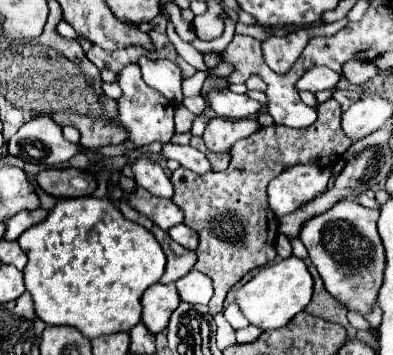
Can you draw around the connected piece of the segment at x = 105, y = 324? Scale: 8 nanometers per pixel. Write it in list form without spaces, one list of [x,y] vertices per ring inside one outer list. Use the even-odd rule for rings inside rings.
[[[96,197],[60,199],[42,223],[20,235],[18,243],[28,255],[24,285],[34,299],[38,317],[42,317],[46,325],[76,327],[88,339],[130,331],[140,321],[142,293],[162,277],[166,265],[164,251],[148,229],[128,221],[108,199]]]

